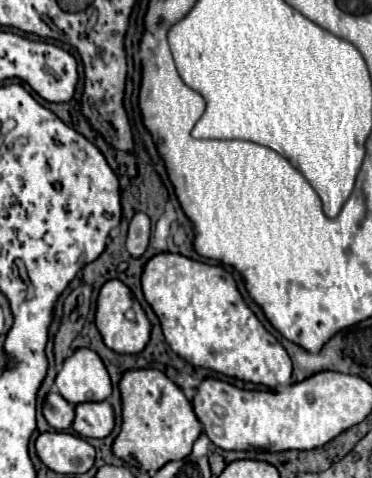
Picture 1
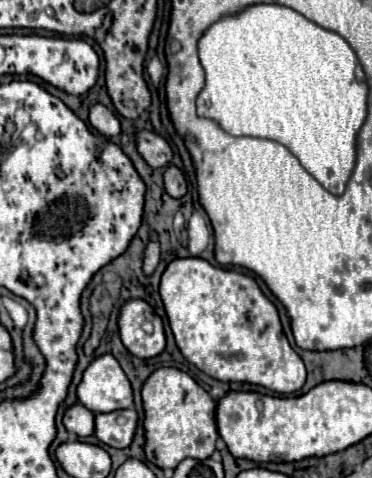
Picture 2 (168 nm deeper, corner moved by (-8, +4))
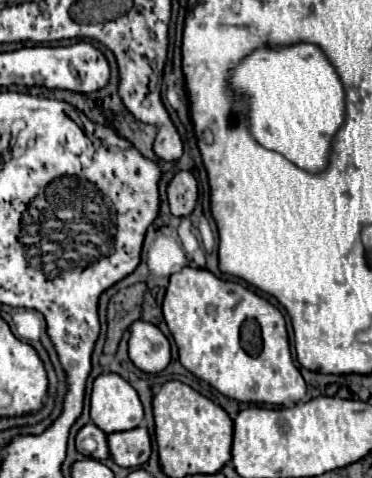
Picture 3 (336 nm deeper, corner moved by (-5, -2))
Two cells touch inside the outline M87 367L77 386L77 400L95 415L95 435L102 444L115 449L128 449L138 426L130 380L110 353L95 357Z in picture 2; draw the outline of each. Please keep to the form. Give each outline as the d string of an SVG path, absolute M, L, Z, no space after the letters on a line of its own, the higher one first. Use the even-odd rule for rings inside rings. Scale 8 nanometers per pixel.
M107 353L91 362L77 386L77 400L95 414L134 407L132 386L123 368Z
M135 408L95 414L95 435L102 444L115 449L128 449L138 426Z

